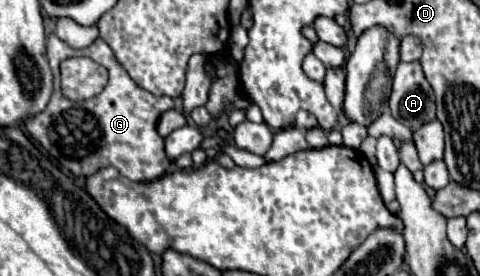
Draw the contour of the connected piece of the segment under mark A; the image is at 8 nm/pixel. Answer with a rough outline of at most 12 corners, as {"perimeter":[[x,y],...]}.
{"perimeter":[[418,62],[398,64],[390,110],[414,132],[436,118]]}

